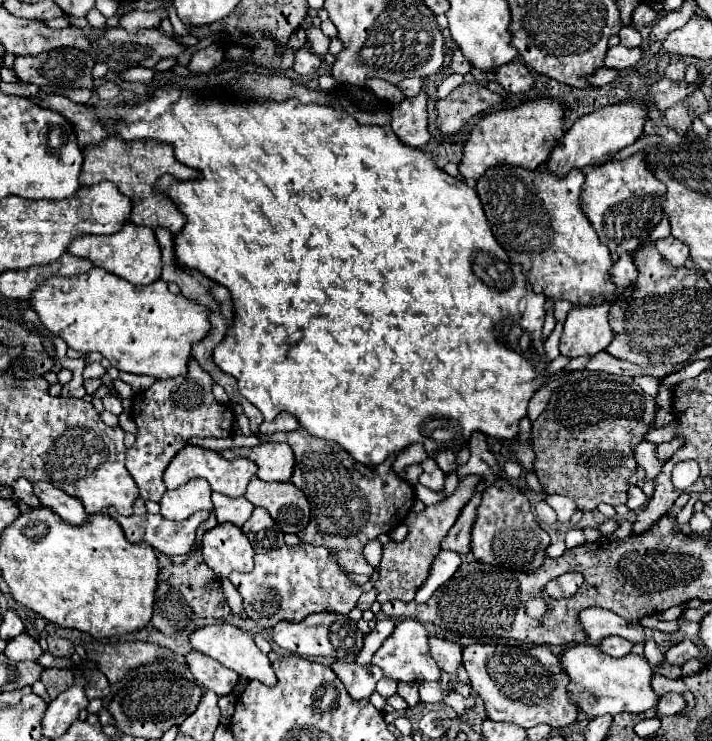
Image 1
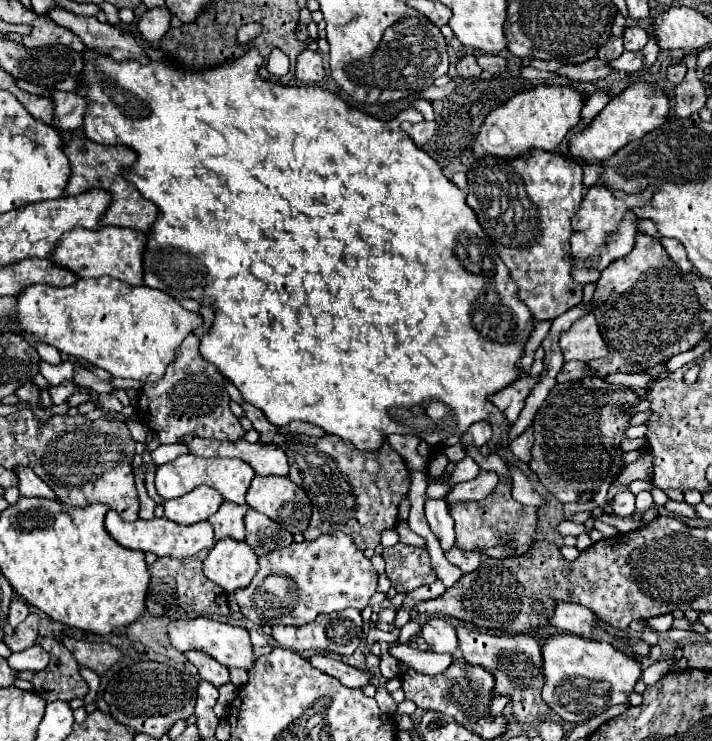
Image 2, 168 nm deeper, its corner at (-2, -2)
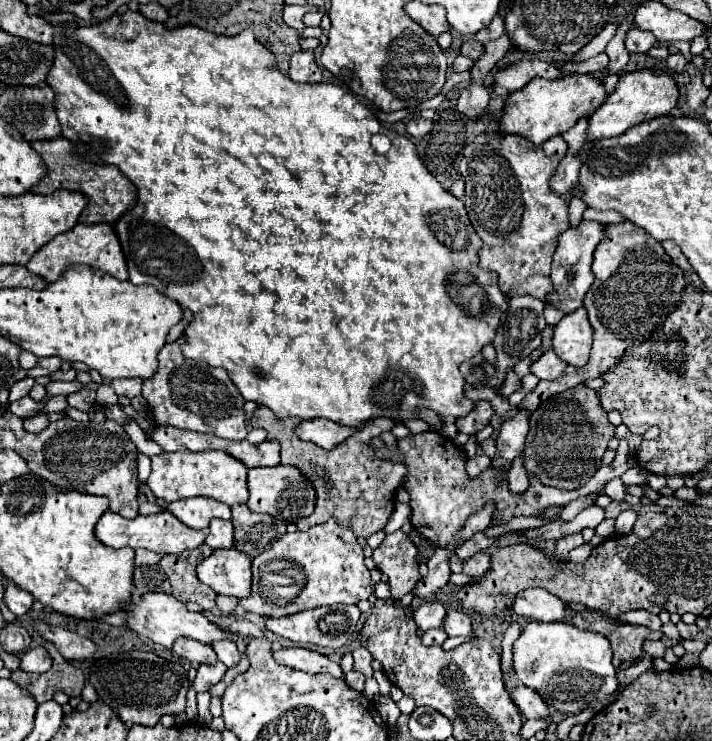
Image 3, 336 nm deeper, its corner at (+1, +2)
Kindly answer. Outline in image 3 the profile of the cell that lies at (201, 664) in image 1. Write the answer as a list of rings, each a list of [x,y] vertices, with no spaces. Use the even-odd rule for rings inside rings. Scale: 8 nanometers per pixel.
[[[179,638],[177,642],[173,642],[173,654],[189,660],[191,664],[213,664],[213,660],[217,658],[213,648],[209,644],[201,644],[199,640],[193,638]]]

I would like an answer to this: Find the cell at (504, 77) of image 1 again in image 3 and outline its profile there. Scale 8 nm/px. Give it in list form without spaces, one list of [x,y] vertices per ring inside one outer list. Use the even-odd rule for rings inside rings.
[[[463,40],[459,52],[461,52],[463,56],[469,56],[471,60],[477,60],[485,50],[483,50],[483,44],[477,42],[477,40]]]

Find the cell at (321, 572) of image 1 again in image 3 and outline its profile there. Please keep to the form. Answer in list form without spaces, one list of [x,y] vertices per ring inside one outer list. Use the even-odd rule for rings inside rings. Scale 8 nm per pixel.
[[[327,520],[305,532],[287,532],[269,550],[255,556],[253,596],[239,600],[239,604],[253,614],[281,618],[317,606],[357,604],[367,600],[371,592],[371,576],[363,564],[363,548],[355,534],[335,520]]]

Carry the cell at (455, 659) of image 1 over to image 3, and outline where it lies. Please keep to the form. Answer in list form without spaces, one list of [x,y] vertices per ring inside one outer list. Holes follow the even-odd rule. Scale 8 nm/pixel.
[[[427,600],[423,602],[421,606],[417,606],[413,610],[413,620],[417,622],[417,626],[421,630],[431,630],[431,628],[439,628],[443,624],[443,618],[445,618],[445,606],[437,600]]]

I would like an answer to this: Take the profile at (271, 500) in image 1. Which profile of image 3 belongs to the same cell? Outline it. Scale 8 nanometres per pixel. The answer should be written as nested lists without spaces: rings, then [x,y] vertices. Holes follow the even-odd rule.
[[[279,464],[273,468],[251,468],[247,474],[247,482],[249,482],[247,506],[253,512],[267,512],[289,524],[309,516],[315,508],[315,488],[307,480],[307,476],[301,474],[295,466]]]

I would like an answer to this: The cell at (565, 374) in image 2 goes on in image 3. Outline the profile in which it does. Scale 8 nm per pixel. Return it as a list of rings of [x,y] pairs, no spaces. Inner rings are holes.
[[[547,350],[537,362],[531,364],[531,372],[539,378],[539,380],[557,380],[559,374],[563,374],[565,370],[565,362],[557,358],[557,354],[553,350]]]

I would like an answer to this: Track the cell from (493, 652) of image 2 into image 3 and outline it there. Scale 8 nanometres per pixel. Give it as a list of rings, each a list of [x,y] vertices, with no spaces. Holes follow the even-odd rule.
[[[451,608],[443,620],[443,628],[449,636],[471,636],[473,626],[471,626],[471,618],[463,612],[463,610],[455,610]]]

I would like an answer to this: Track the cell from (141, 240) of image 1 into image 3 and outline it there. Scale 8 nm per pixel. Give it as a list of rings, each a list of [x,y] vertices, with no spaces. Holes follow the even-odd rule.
[[[75,224],[71,230],[57,234],[51,242],[41,246],[27,262],[27,270],[41,276],[45,282],[55,282],[61,272],[73,264],[87,264],[111,274],[117,280],[127,280],[125,258],[121,256],[121,244],[117,242],[111,224]]]

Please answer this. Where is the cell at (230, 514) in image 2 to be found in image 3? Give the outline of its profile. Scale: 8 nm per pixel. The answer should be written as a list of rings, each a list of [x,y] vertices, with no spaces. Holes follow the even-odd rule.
[[[213,520],[209,526],[209,536],[205,538],[205,544],[211,548],[231,548],[231,536],[233,536],[233,524],[225,520]]]

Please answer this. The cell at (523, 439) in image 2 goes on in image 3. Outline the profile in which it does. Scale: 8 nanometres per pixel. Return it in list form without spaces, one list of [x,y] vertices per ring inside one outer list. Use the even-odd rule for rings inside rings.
[[[517,456],[517,460],[513,462],[513,468],[507,476],[507,482],[509,482],[509,490],[513,494],[521,494],[529,488],[529,478],[527,478],[527,472],[523,468],[523,456]]]

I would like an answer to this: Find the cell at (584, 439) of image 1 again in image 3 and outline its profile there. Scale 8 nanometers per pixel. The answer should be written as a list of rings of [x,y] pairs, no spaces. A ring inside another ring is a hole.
[[[585,384],[569,388],[569,392],[561,392],[561,396],[553,396],[553,400],[541,404],[541,408],[531,414],[529,426],[523,466],[527,474],[537,476],[541,484],[561,490],[581,488],[601,468],[603,452],[615,430],[597,400],[597,392]]]

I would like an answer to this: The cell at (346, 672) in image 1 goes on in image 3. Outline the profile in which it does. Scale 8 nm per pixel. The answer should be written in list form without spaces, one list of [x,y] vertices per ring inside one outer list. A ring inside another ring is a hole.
[[[281,648],[273,652],[273,658],[277,664],[281,666],[289,666],[289,668],[297,668],[303,670],[307,674],[317,674],[317,672],[327,672],[331,676],[341,678],[343,672],[339,668],[337,662],[329,660],[327,656],[307,650],[307,648]]]

